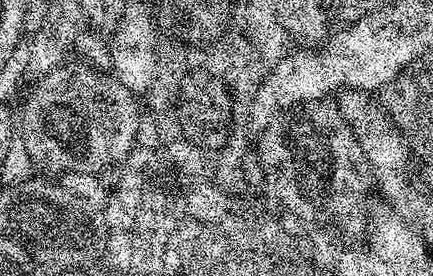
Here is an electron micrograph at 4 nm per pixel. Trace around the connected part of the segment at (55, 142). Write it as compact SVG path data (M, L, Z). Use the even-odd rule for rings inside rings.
M73 59L46 72L34 83L37 85L30 90L29 97L21 108L19 140L25 143L26 154L39 167L46 168L49 172L98 173L112 164L121 164L133 151L143 108L137 105L138 93L117 80L116 76L100 68L94 68L93 65L86 64L80 59Z

